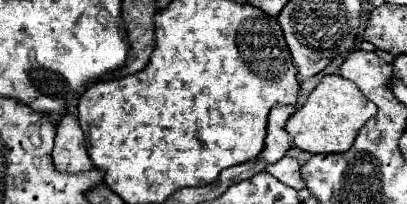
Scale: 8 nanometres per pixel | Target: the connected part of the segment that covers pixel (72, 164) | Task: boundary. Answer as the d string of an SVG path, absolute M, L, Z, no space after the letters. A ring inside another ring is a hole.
M65 114L57 126L53 164L59 172L65 172L65 174L79 174L93 168L87 156L85 136L73 114Z

